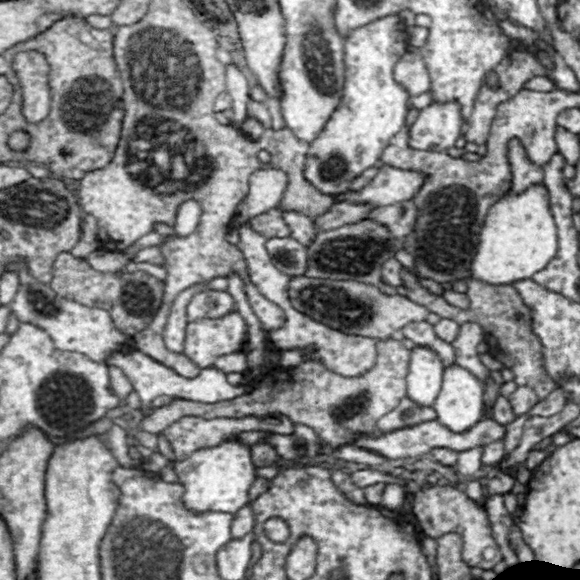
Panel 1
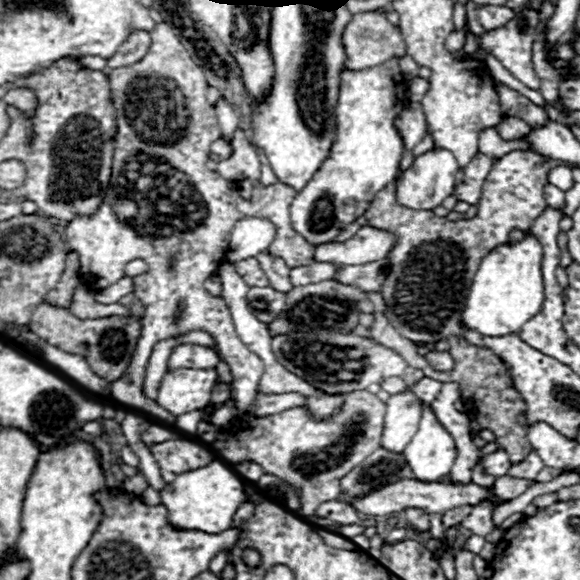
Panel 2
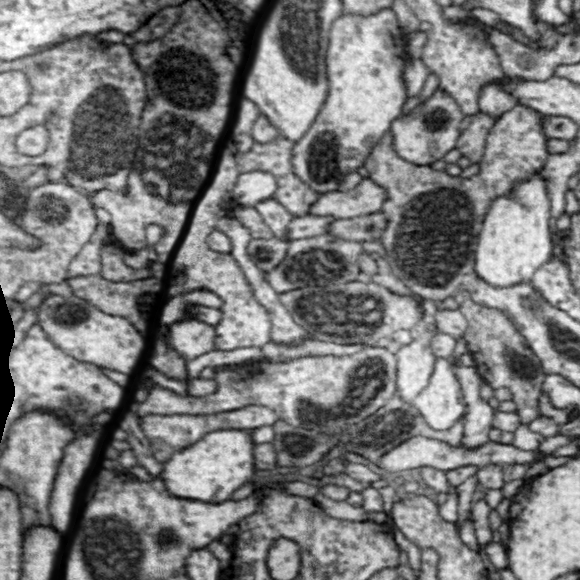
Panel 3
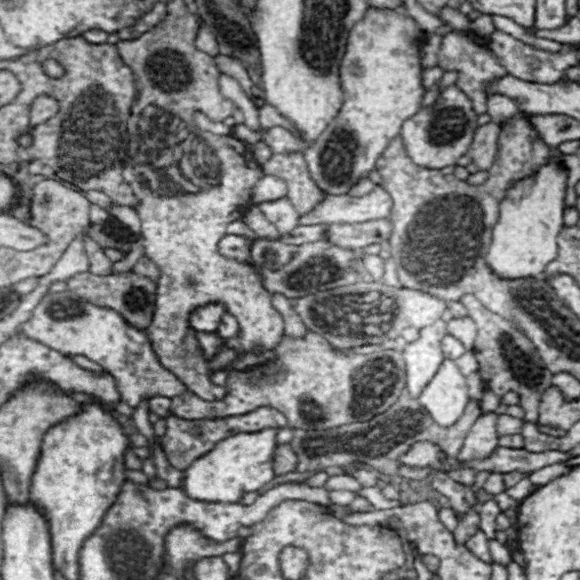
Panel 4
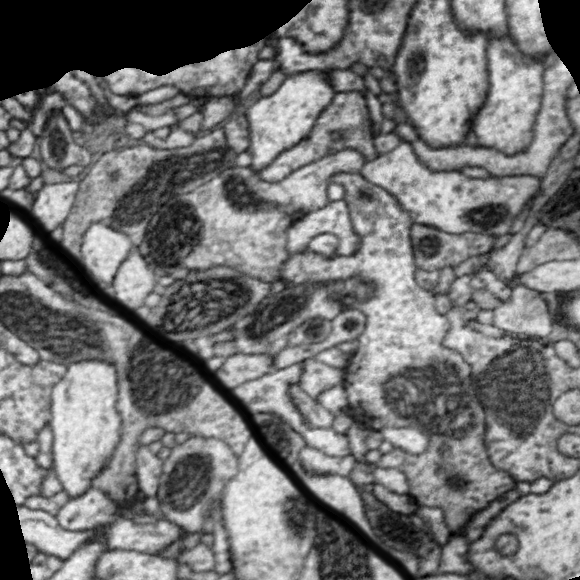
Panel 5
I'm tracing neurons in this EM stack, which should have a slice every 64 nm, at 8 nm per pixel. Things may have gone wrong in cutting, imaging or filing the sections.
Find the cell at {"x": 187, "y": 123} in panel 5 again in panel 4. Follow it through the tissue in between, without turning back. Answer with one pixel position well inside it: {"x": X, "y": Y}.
{"x": 335, "y": 483}

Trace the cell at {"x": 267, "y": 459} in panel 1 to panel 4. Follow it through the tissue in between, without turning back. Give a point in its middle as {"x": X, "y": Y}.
{"x": 284, "y": 462}

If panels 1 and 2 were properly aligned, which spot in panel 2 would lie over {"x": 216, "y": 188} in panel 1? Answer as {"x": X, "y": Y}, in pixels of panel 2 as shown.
{"x": 202, "y": 234}

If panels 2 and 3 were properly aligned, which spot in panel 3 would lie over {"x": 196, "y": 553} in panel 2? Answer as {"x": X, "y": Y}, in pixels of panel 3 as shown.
{"x": 195, "y": 529}

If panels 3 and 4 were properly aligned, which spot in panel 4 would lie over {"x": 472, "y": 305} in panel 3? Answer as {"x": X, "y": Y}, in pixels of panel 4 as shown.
{"x": 479, "y": 308}

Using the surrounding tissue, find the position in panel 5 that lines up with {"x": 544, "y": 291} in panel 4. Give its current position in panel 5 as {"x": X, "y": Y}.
{"x": 54, "y": 347}

